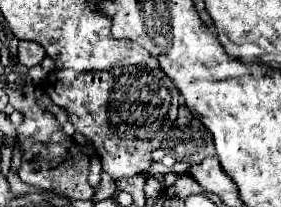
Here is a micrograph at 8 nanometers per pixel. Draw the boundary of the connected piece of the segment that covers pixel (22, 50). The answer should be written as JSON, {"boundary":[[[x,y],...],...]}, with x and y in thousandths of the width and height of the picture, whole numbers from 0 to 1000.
{"boundary":[[[68,203],[60,280],[82,319],[110,329],[110,319],[132,319],[160,280],[160,242],[125,203]]]}

